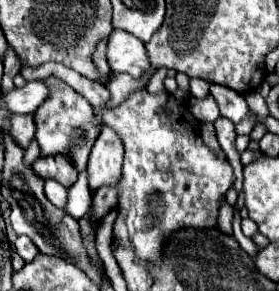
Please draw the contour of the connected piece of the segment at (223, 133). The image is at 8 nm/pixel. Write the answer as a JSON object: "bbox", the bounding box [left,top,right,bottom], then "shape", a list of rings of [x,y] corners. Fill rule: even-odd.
{"bbox":[214,117,242,193],"shape":[[[220,117],[218,121],[214,121],[216,127],[216,135],[218,135],[218,143],[224,149],[232,169],[234,169],[234,189],[240,193],[242,191],[242,163],[240,163],[240,155],[234,149],[234,139],[236,139],[236,131],[234,131],[234,123],[226,117]]]}

